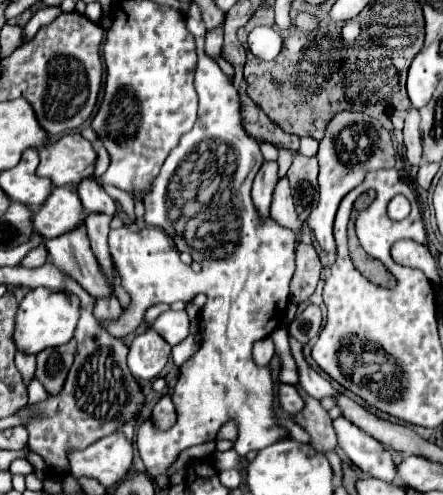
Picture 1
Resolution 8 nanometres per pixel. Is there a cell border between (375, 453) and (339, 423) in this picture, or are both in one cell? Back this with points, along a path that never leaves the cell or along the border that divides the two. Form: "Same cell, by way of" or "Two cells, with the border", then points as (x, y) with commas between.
Same cell, by way of (359, 438)

